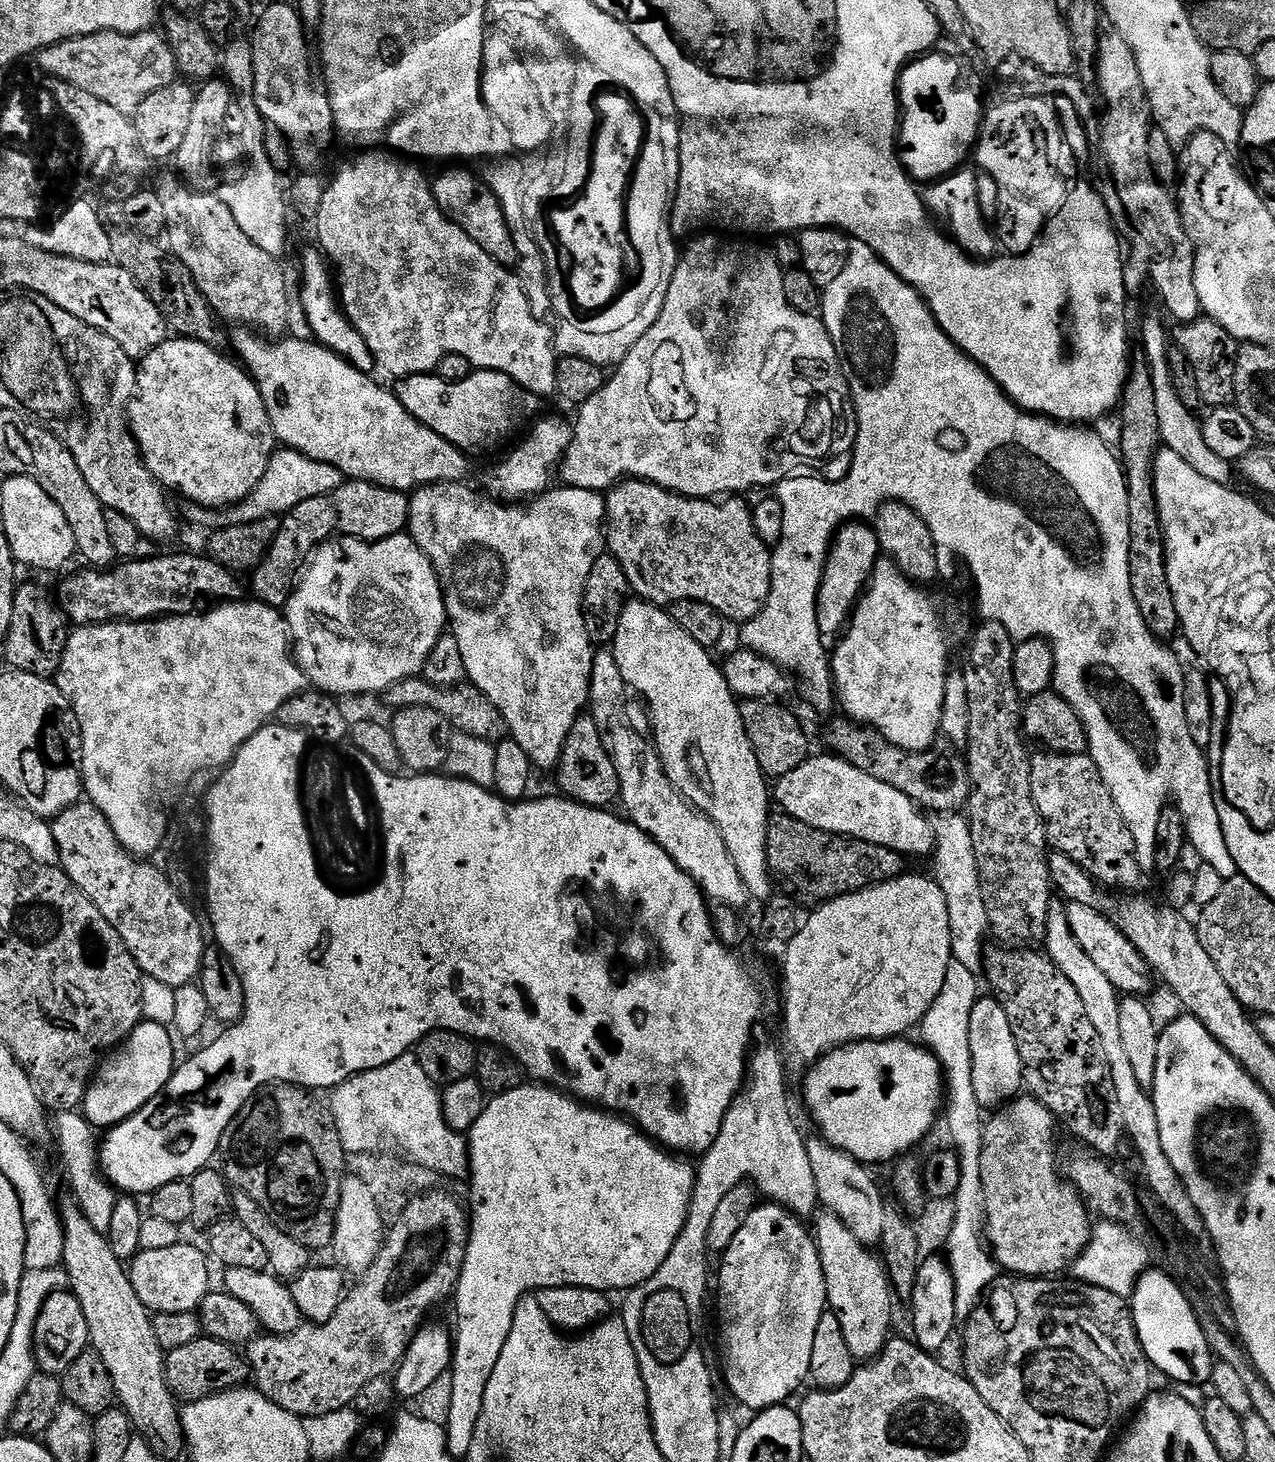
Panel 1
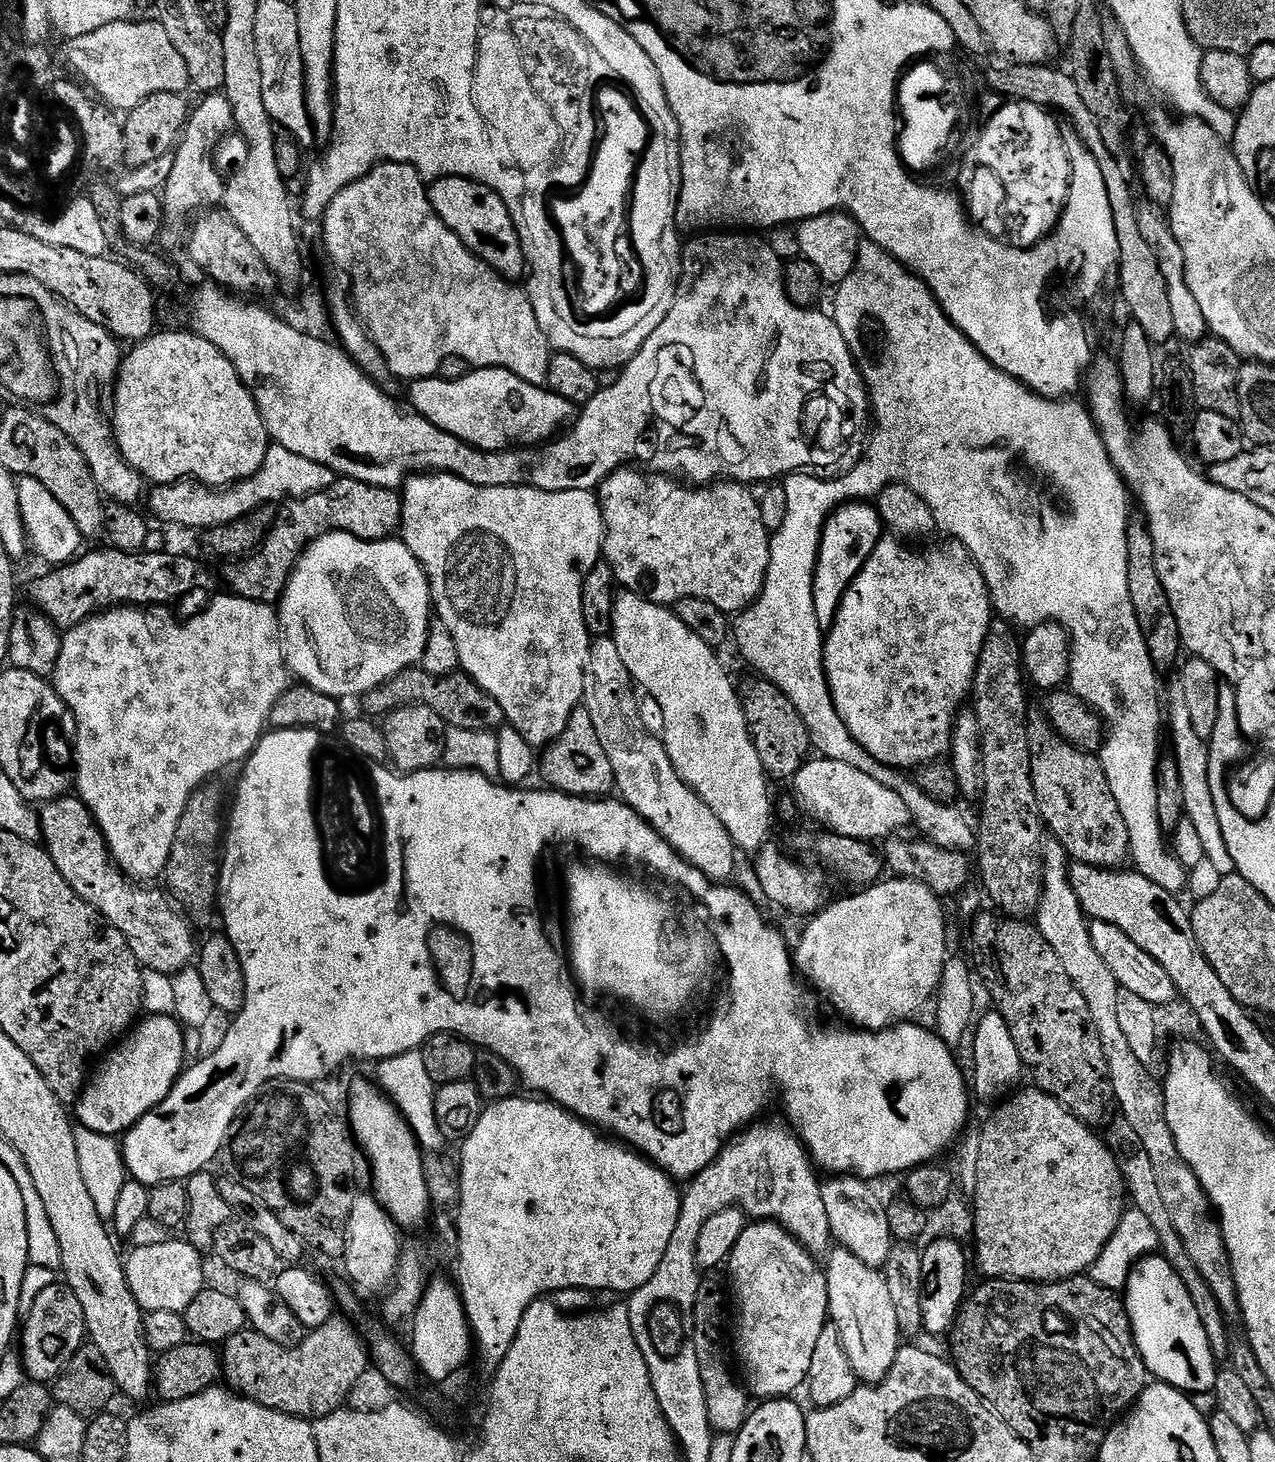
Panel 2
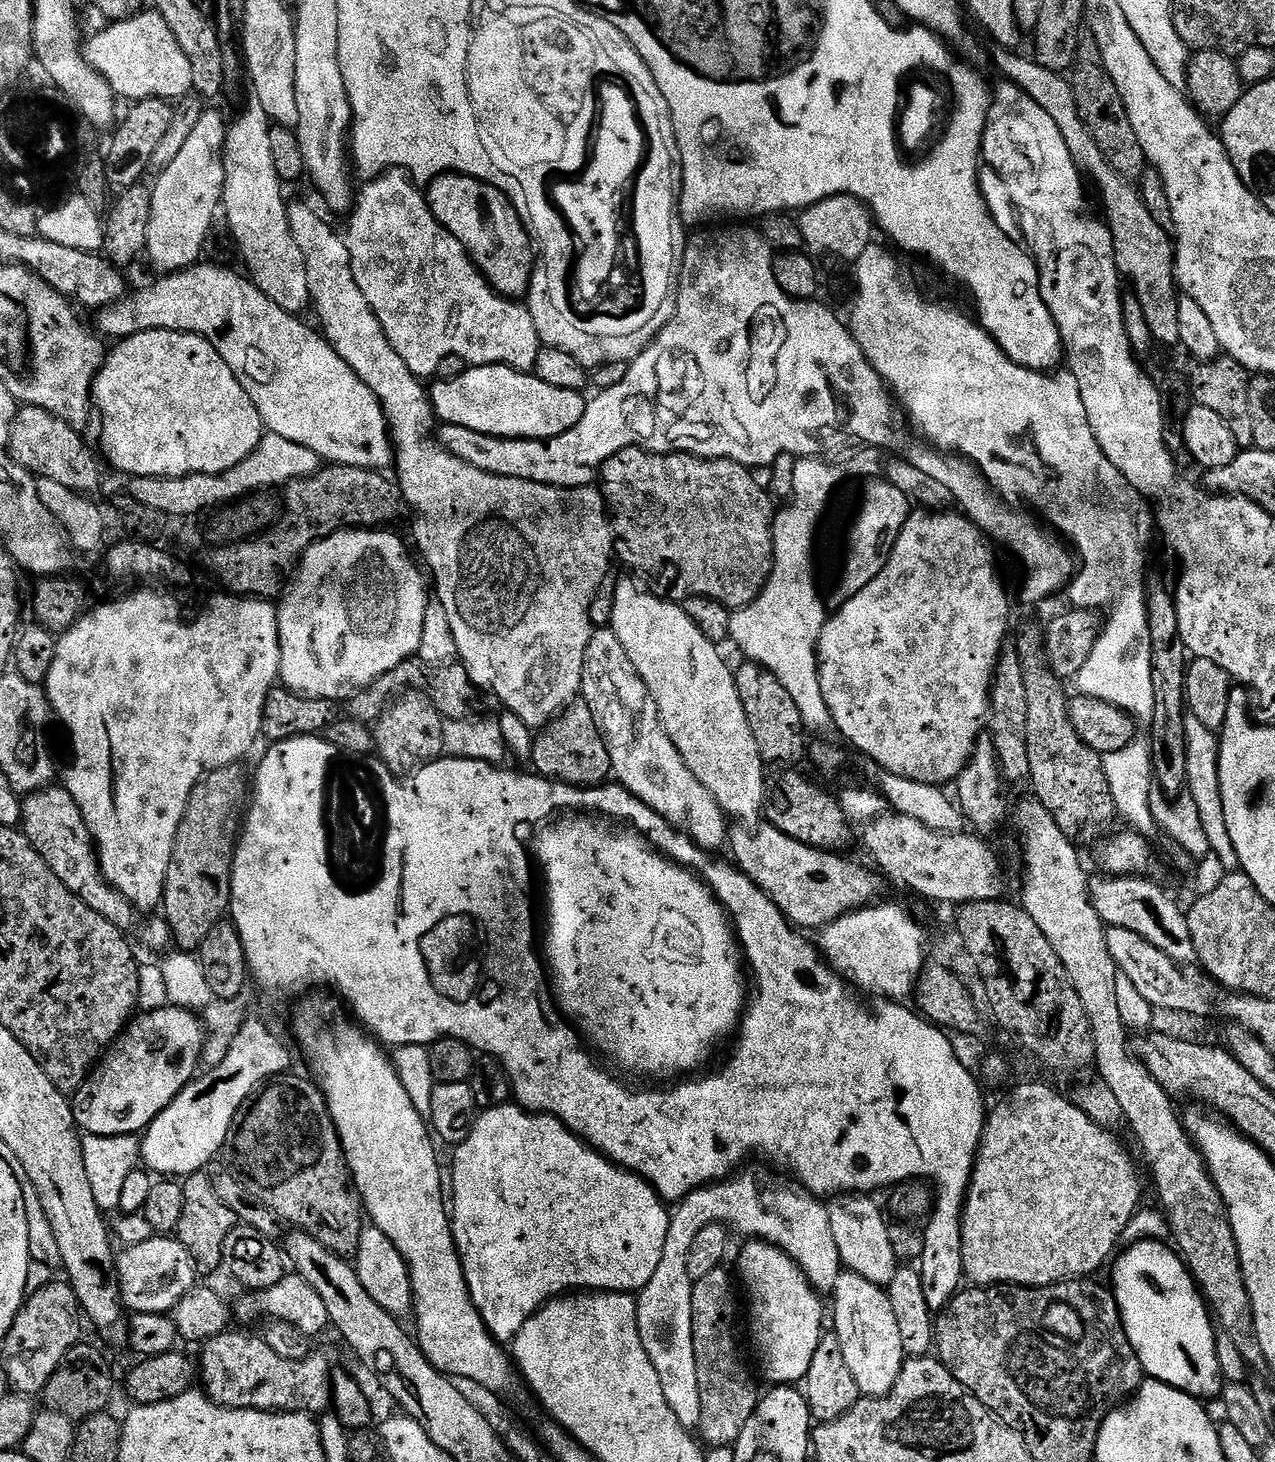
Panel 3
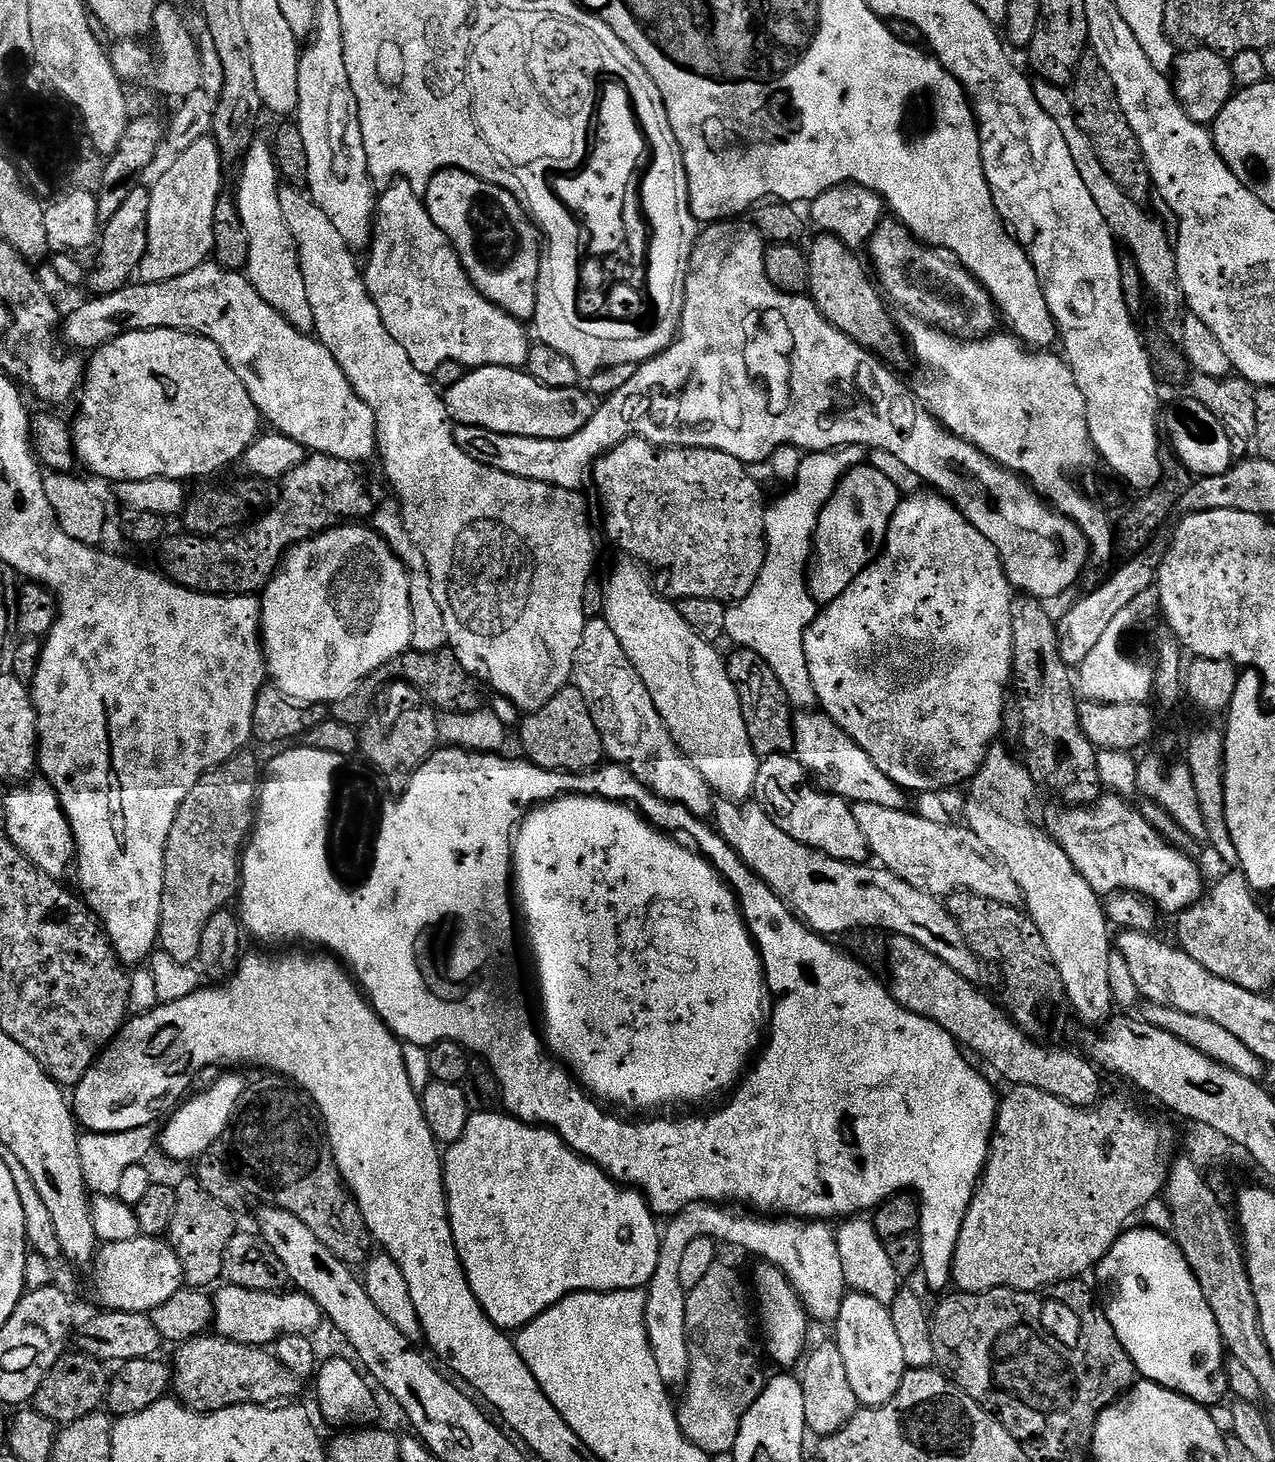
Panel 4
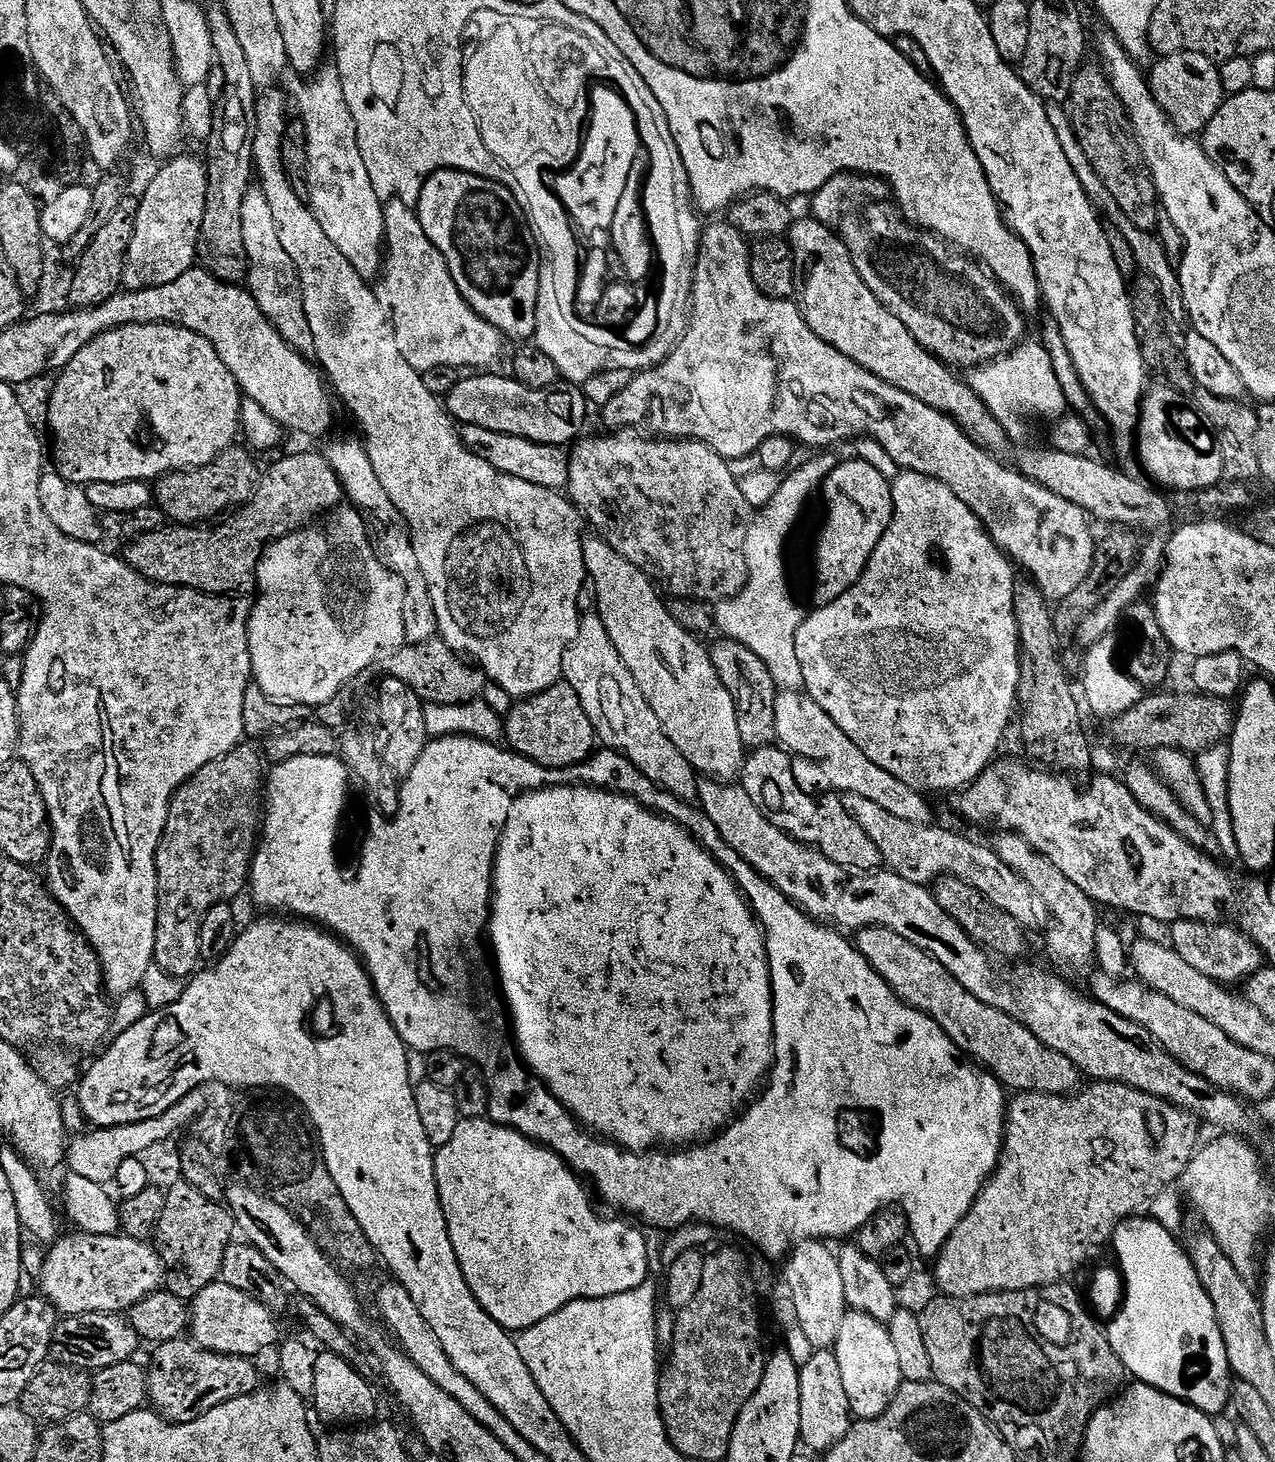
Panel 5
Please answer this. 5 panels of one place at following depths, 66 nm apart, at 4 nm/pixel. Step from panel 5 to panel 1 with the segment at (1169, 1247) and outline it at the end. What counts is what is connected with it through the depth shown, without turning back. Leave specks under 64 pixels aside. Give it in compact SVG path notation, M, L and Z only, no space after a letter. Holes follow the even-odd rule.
M1149 1270L1140 1275L1130 1297L1132 1317L1144 1352L1153 1369L1169 1376L1176 1384L1207 1385L1212 1379L1214 1357L1202 1334L1197 1309L1192 1309L1188 1296L1164 1272Z

